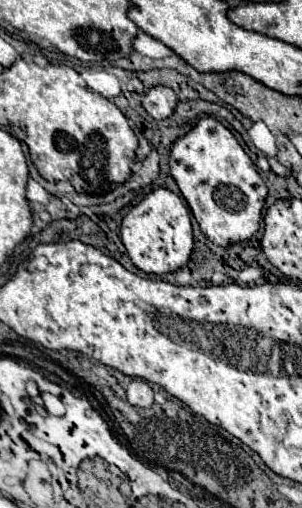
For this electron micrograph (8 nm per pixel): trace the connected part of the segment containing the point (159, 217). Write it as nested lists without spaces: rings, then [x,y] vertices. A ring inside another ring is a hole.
[[[157,188],[147,194],[121,224],[121,240],[127,248],[131,262],[147,274],[169,274],[183,268],[193,252],[193,232],[189,210],[177,194],[167,188]]]

